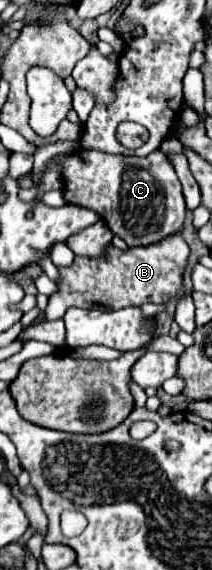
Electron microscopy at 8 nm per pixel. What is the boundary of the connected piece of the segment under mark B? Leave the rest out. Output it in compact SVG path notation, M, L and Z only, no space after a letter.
M169 237L169 241L163 241L161 245L133 247L127 251L109 247L105 257L75 257L71 267L59 269L63 283L59 283L59 291L49 297L47 319L61 319L69 307L103 307L107 311L117 311L129 305L167 303L177 297L183 287L187 259L189 245L183 237Z

